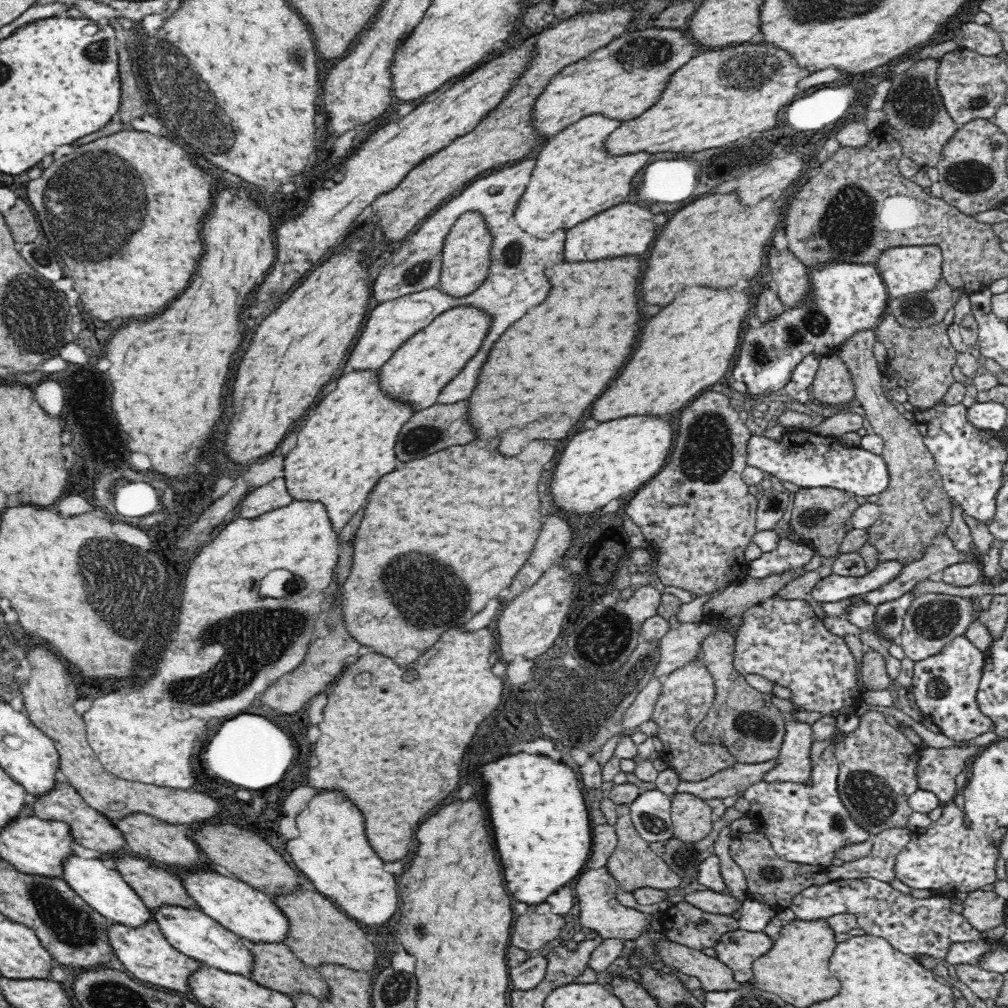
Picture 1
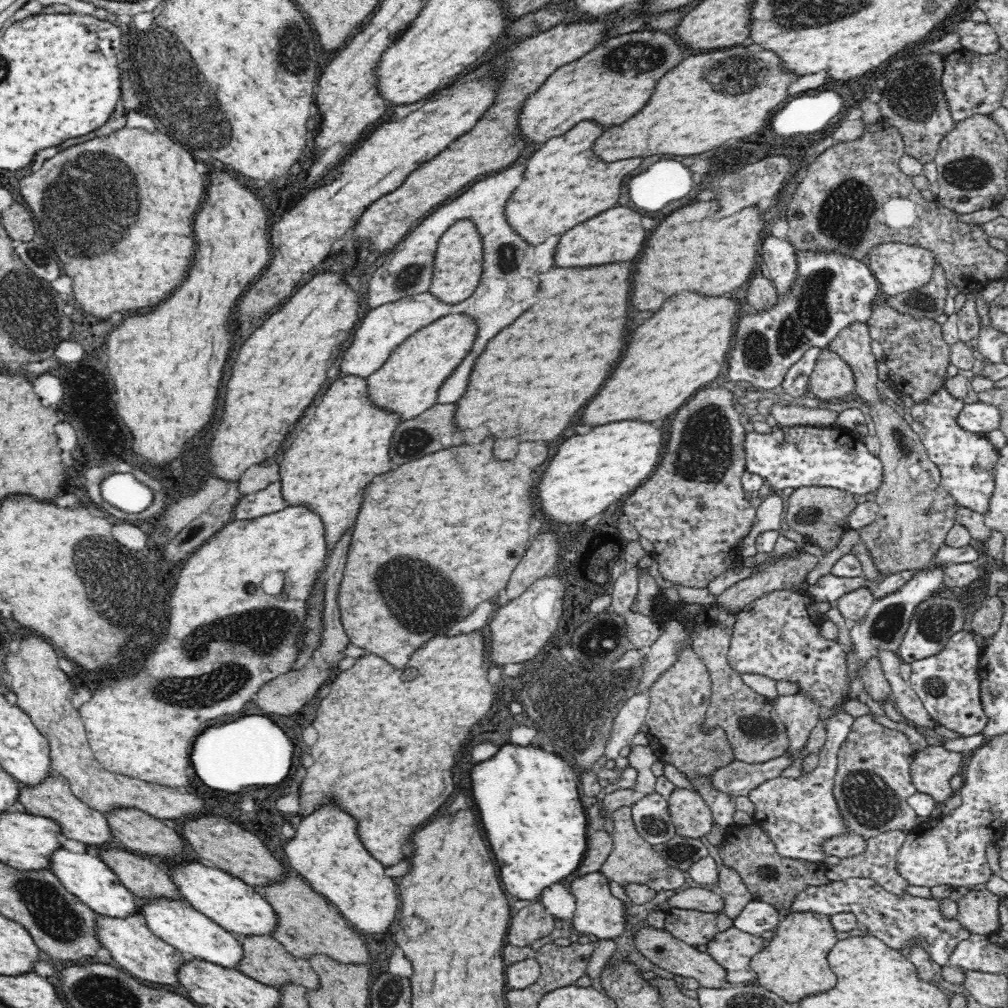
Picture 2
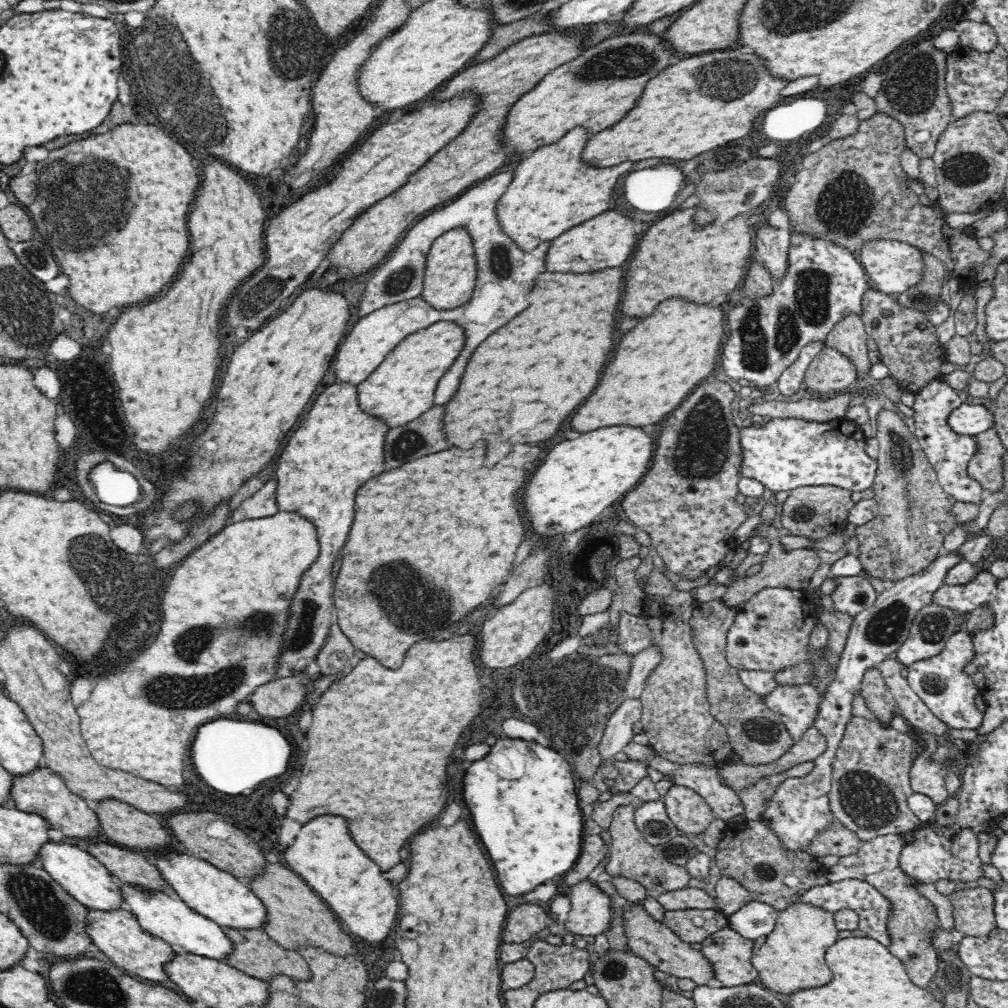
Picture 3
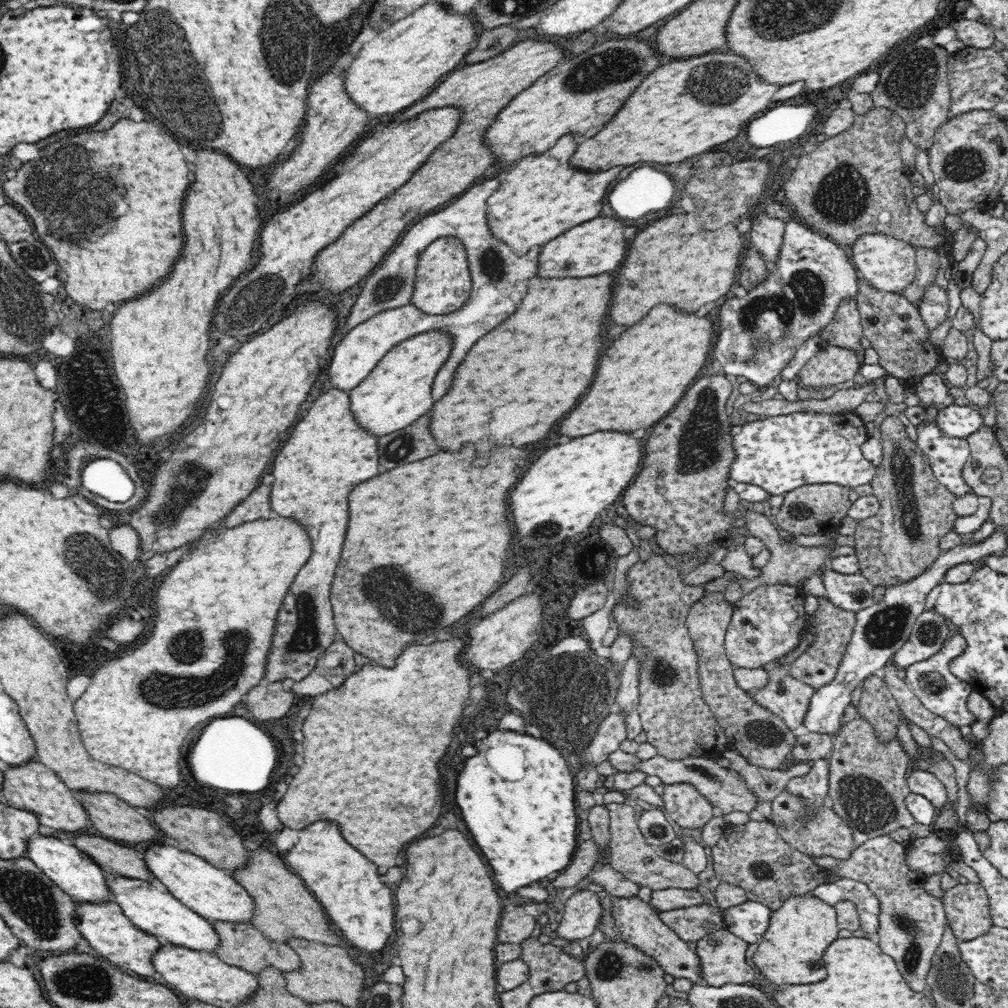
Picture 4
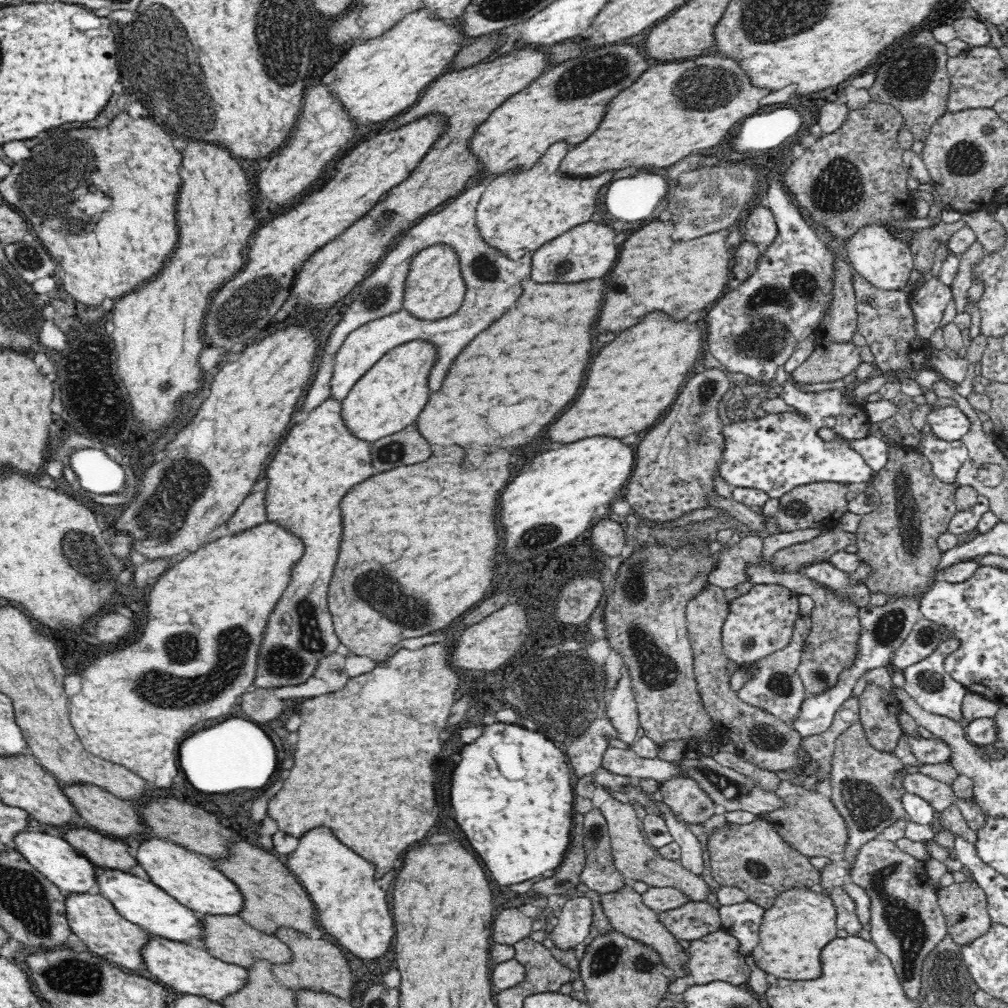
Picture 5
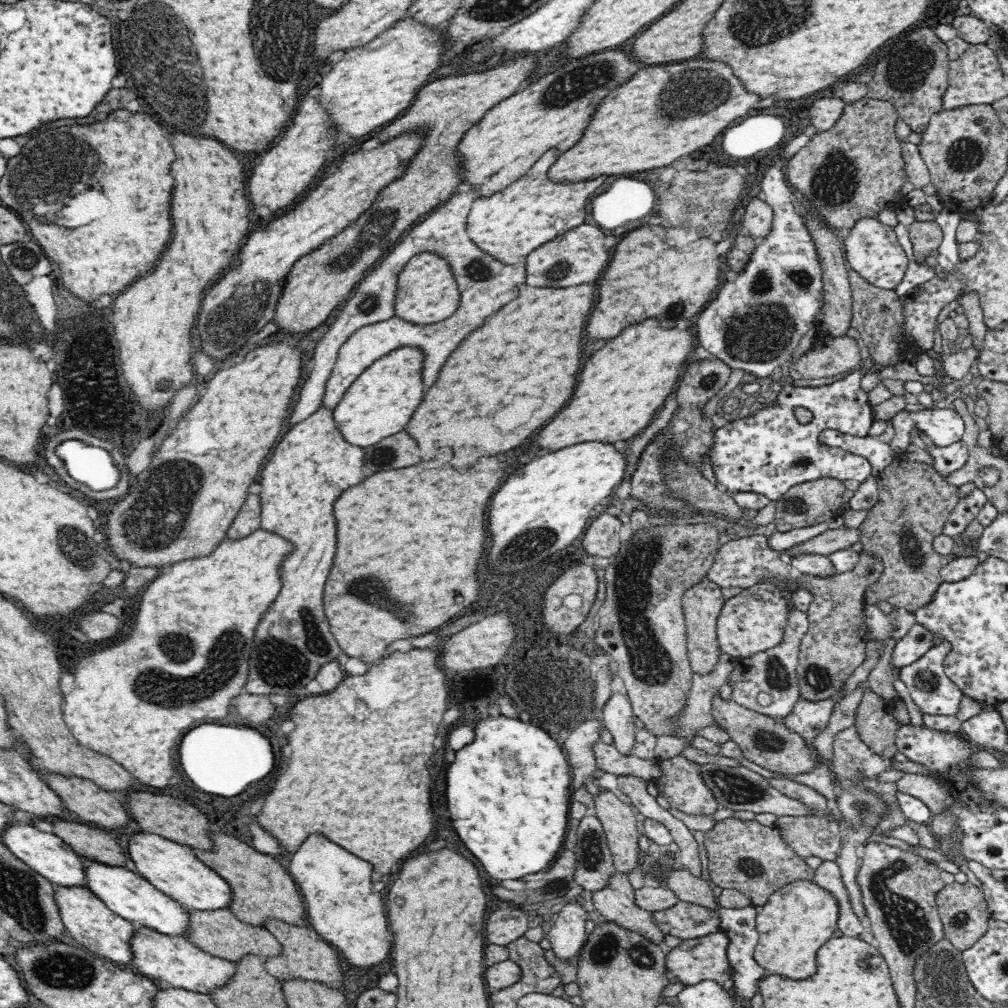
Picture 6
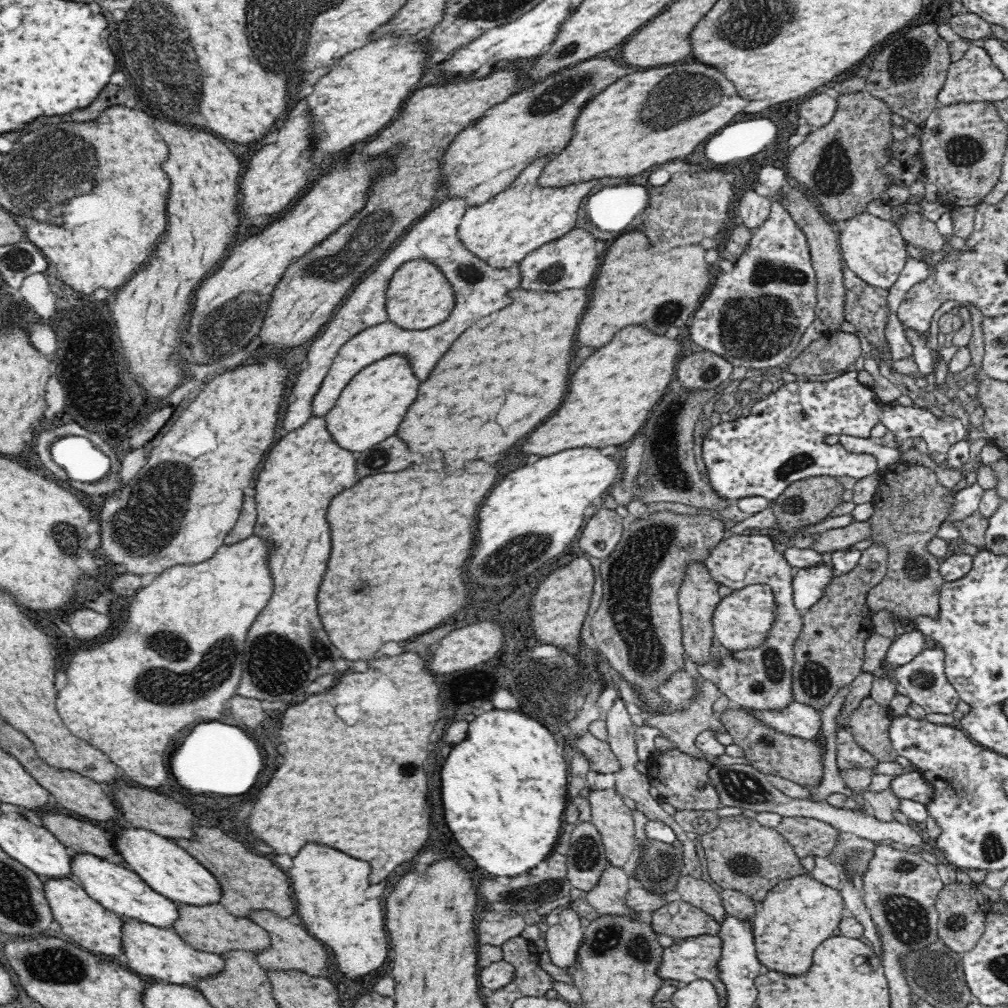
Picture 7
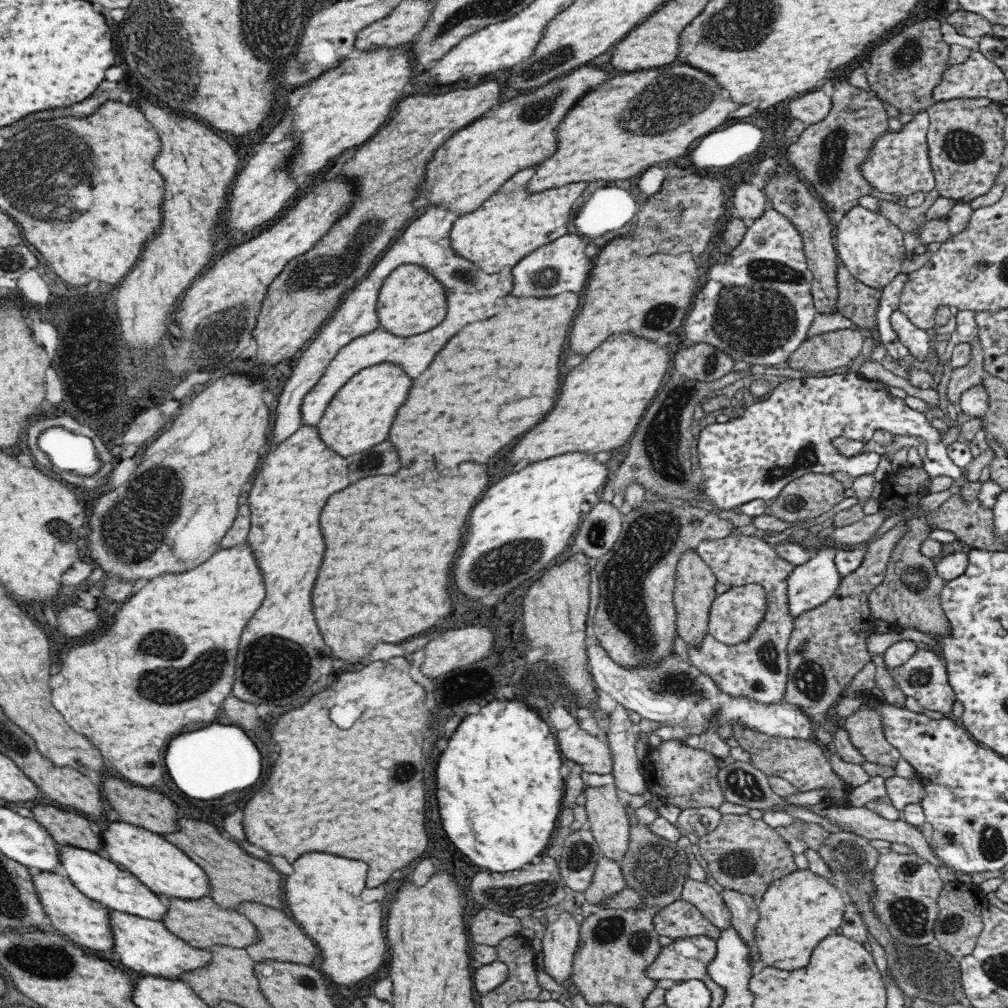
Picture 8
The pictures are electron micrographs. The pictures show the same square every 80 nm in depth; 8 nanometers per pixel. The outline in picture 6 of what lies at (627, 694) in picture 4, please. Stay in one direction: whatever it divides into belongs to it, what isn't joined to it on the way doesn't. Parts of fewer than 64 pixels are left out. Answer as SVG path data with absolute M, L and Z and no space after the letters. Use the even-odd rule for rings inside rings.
M614 694L602 708L601 722L612 734L612 746L616 747L620 754L630 756L633 754L635 734L633 706L628 699L620 694Z

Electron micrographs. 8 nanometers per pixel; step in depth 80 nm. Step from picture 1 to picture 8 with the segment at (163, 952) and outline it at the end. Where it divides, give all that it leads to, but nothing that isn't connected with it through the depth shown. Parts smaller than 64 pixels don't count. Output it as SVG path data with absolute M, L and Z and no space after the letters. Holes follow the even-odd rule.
M31 870L30 877L34 883L34 893L54 929L69 936L72 942L92 948L92 950L110 950L114 946L114 937L110 933L110 921L108 921L106 906L82 894L61 871Z

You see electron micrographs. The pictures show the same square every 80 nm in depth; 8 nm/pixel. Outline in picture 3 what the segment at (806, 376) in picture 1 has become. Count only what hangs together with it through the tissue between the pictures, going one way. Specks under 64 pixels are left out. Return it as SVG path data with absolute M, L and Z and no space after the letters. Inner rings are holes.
M814 340L814 342L808 342L796 362L792 362L778 378L778 389L782 399L797 398L804 392L802 381L804 378L804 372L810 364L811 360L824 348L825 344L822 340Z

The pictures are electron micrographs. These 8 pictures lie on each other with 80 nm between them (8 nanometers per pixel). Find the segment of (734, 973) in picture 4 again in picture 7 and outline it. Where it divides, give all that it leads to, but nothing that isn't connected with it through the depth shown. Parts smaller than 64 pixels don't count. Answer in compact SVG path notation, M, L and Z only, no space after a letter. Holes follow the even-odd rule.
M700 935L675 941L672 945L663 948L662 962L656 968L656 975L663 980L670 979L679 985L706 980L714 986L720 1002L724 1002L727 989L718 976L718 960L720 960L722 939L718 935Z

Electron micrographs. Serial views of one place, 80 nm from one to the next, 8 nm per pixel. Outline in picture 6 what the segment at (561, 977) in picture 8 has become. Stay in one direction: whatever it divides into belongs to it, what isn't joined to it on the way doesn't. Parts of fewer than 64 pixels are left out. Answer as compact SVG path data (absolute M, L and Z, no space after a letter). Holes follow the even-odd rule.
M566 903L558 912L558 918L552 922L547 940L550 942L555 957L562 962L568 962L578 954L586 940L586 911L579 903Z

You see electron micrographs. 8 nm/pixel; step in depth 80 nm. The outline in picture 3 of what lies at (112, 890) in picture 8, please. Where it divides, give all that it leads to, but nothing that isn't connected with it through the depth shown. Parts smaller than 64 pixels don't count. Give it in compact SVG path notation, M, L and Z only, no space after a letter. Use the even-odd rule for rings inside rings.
M120 883L120 897L123 906L136 915L136 921L142 929L173 945L175 949L222 961L225 961L228 952L232 952L232 943L222 931L222 927L192 910L180 897L174 900L160 890L125 883Z

